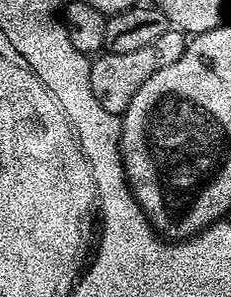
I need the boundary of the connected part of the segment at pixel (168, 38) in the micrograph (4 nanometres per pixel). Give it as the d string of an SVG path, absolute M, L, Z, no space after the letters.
M168 31L160 39L152 39L152 43L136 51L95 56L90 61L90 82L92 95L96 95L96 103L100 103L104 111L119 115L125 113L128 103L132 103L132 95L136 95L136 91L140 91L140 87L144 87L144 83L148 83L148 79L156 75L156 71L164 71L164 67L176 63L176 59L184 55L187 44L187 34Z

